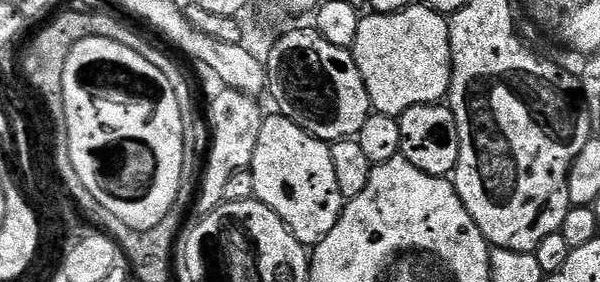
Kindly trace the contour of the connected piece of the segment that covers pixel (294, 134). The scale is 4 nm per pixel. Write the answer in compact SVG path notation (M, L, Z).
M267 115L260 126L259 141L249 170L255 178L254 195L267 204L292 230L301 244L317 246L338 225L344 197L336 180L330 144L317 140L287 116Z

